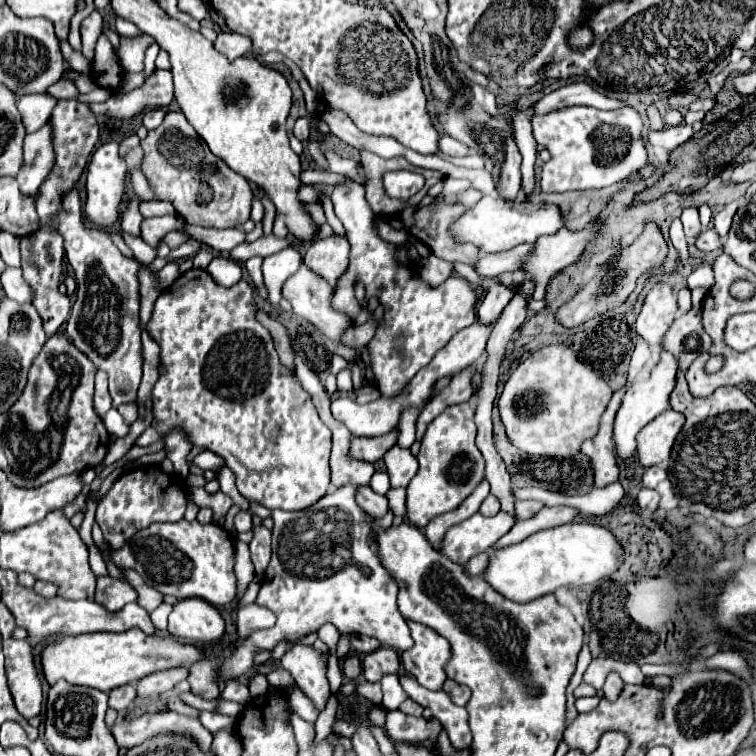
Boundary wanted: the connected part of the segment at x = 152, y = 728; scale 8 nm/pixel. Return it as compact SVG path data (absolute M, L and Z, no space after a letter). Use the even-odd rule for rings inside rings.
M168 711L164 715L146 715L140 719L134 719L132 723L120 723L116 721L112 727L112 735L122 749L130 749L134 745L140 745L144 739L158 735L162 731L184 731L188 735L196 735L200 747L210 747L212 733L208 733L198 719L190 719L184 715L178 715L174 711Z

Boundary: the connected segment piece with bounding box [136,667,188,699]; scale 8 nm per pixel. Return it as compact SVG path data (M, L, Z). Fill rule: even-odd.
M176 667L176 669L170 669L170 671L152 673L152 675L140 679L140 681L136 683L136 691L138 691L136 697L156 699L158 695L170 691L178 681L186 679L186 675L188 675L188 669L186 669L186 667Z

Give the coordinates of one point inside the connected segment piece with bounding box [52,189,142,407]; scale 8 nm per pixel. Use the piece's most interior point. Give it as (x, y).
(103, 324)

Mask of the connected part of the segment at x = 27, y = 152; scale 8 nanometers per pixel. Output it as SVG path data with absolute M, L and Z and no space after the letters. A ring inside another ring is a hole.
M46 123L42 131L26 135L24 139L24 167L18 173L20 191L32 195L44 183L56 163L56 151L52 143L52 125Z

